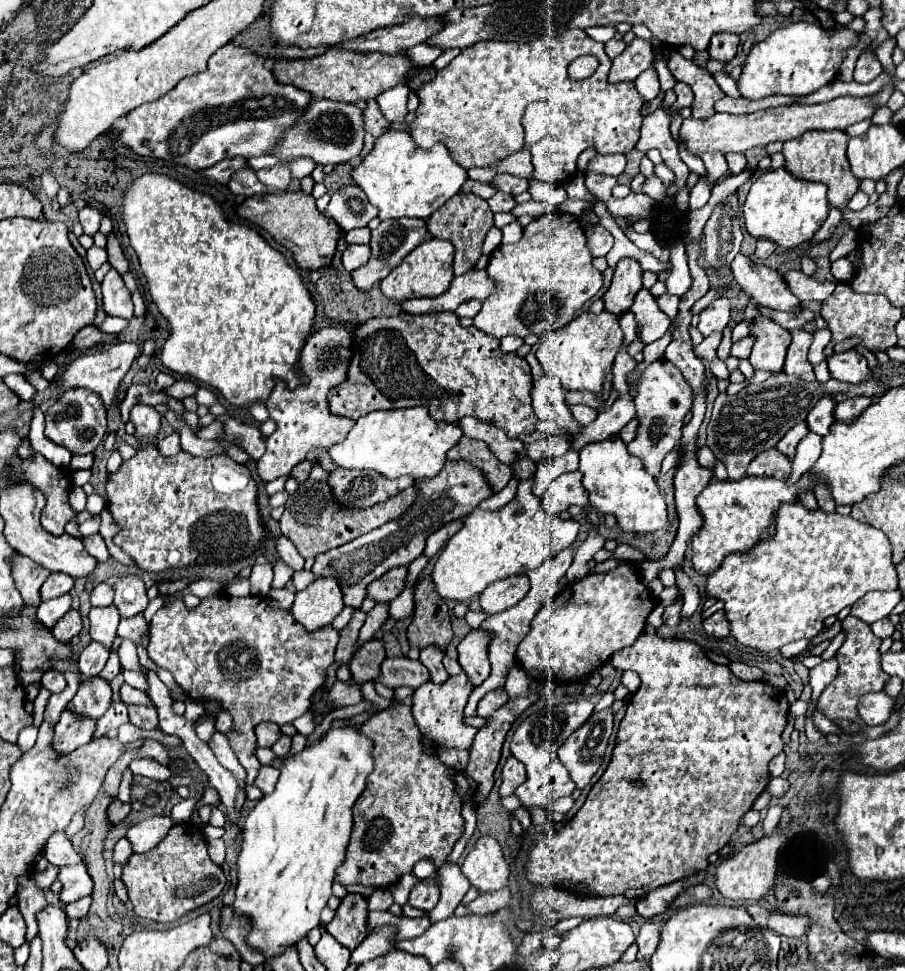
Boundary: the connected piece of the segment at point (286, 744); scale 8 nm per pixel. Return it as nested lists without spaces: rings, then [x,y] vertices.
[[[283,735],[283,737],[281,737],[281,739],[279,739],[271,749],[275,751],[275,755],[277,755],[277,757],[281,757],[281,759],[283,759],[283,757],[287,757],[287,755],[289,755],[289,751],[291,751],[291,737]]]

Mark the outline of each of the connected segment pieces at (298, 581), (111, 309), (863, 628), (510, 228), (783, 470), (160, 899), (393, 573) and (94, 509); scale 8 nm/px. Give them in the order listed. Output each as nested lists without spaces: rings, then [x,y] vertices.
[[[299,571],[299,573],[293,575],[293,583],[295,583],[295,589],[297,591],[301,591],[303,587],[307,587],[313,581],[315,581],[315,575],[311,571]]]
[[[113,269],[105,275],[101,287],[103,287],[103,309],[105,309],[105,313],[131,319],[133,317],[131,291],[125,287],[123,277]]]
[[[849,615],[843,619],[843,631],[847,633],[847,639],[841,645],[841,649],[837,651],[839,673],[837,673],[835,681],[831,685],[827,685],[825,691],[821,693],[817,709],[821,713],[825,713],[831,721],[837,721],[837,719],[857,721],[859,719],[859,711],[857,711],[859,697],[863,697],[867,693],[883,691],[885,683],[889,681],[889,675],[883,673],[883,669],[881,669],[881,653],[879,653],[881,639],[873,635],[873,631],[867,623],[861,623],[857,617]]]
[[[517,221],[505,225],[501,231],[503,231],[503,243],[505,243],[505,245],[517,243],[517,241],[521,239],[521,235],[523,235],[523,229],[521,229],[521,225],[519,225]]]
[[[767,449],[761,451],[749,465],[747,475],[755,475],[755,477],[779,477],[779,479],[787,479],[791,473],[791,459],[777,451],[777,449]]]
[[[193,821],[173,825],[165,839],[151,851],[131,855],[123,867],[121,879],[127,885],[129,899],[135,905],[135,915],[169,923],[187,911],[215,899],[227,883],[223,869],[211,861],[201,827]]]
[[[395,567],[381,575],[375,583],[367,587],[367,597],[373,601],[393,601],[405,587],[407,567]]]
[[[93,493],[93,495],[87,497],[87,511],[89,511],[91,515],[99,515],[103,509],[105,509],[105,501],[103,501],[101,495]]]

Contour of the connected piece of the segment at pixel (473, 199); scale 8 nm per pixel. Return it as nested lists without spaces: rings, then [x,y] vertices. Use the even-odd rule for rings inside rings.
[[[459,193],[439,209],[439,213],[433,213],[427,219],[427,229],[433,237],[451,241],[455,247],[455,275],[463,275],[469,269],[475,267],[479,257],[483,255],[483,241],[487,231],[493,227],[493,211],[489,203],[483,197],[477,197],[475,193]]]

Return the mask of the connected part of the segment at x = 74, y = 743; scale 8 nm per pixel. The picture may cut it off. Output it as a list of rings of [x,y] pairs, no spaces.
[[[65,709],[55,727],[53,745],[61,753],[69,753],[71,749],[77,749],[79,745],[85,745],[87,741],[91,741],[95,727],[97,727],[97,719],[81,717],[79,713]]]

